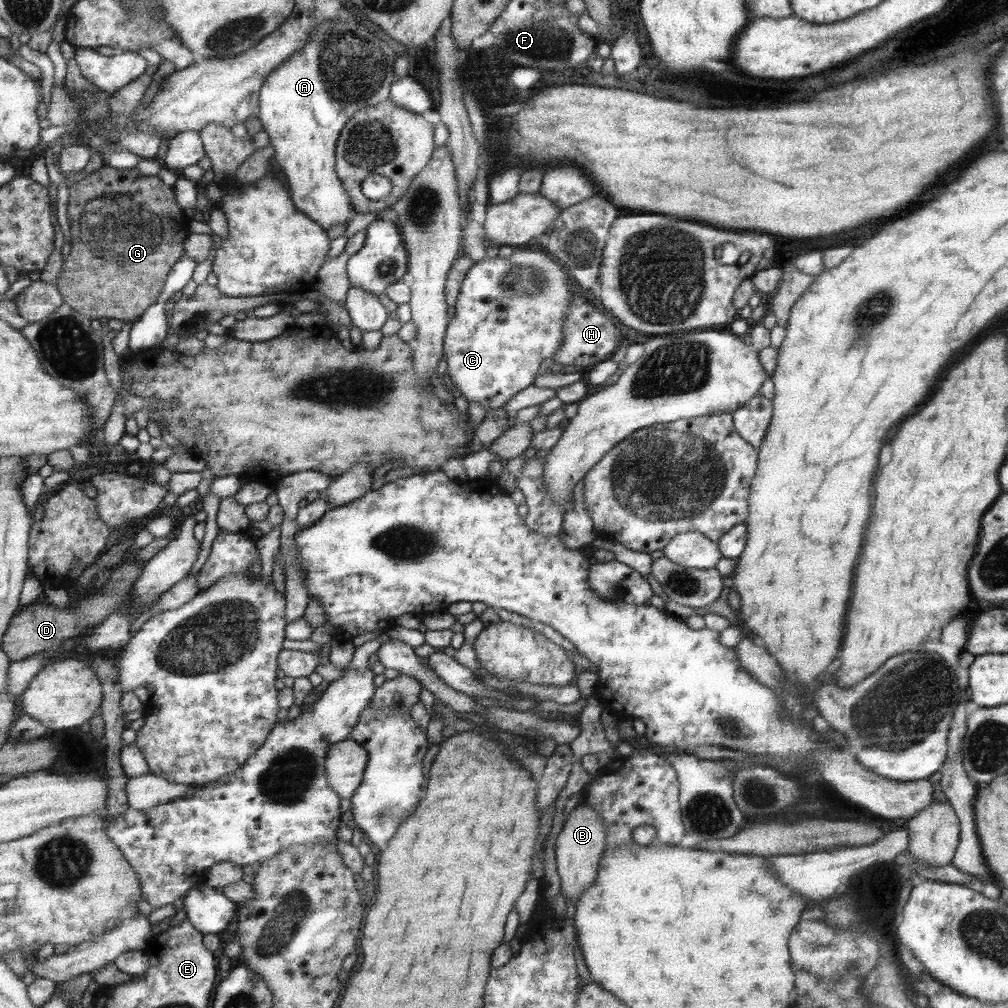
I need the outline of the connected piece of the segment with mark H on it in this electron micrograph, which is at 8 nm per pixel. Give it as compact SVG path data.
M575 296L575 301L568 306L568 314L564 320L564 338L562 338L562 346L558 352L552 354L553 360L559 364L576 366L581 372L585 373L585 368L591 368L598 362L606 360L607 356L613 352L613 346L621 340L621 332L611 324L611 320L603 314L599 314L597 310L593 310L593 306L585 304L581 298Z

